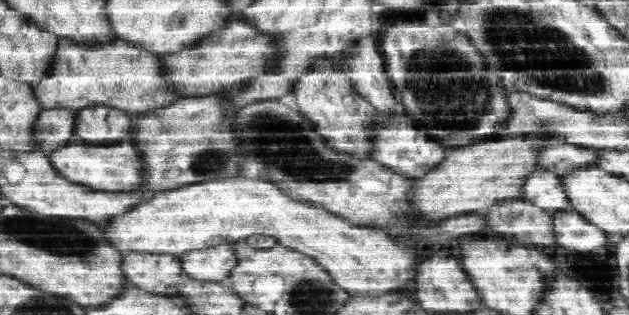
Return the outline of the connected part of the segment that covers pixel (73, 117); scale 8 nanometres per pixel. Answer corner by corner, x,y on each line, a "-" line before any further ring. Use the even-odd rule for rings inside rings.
73,107
46,108
41,112
35,135
41,136
41,148
63,148
77,134
80,109

